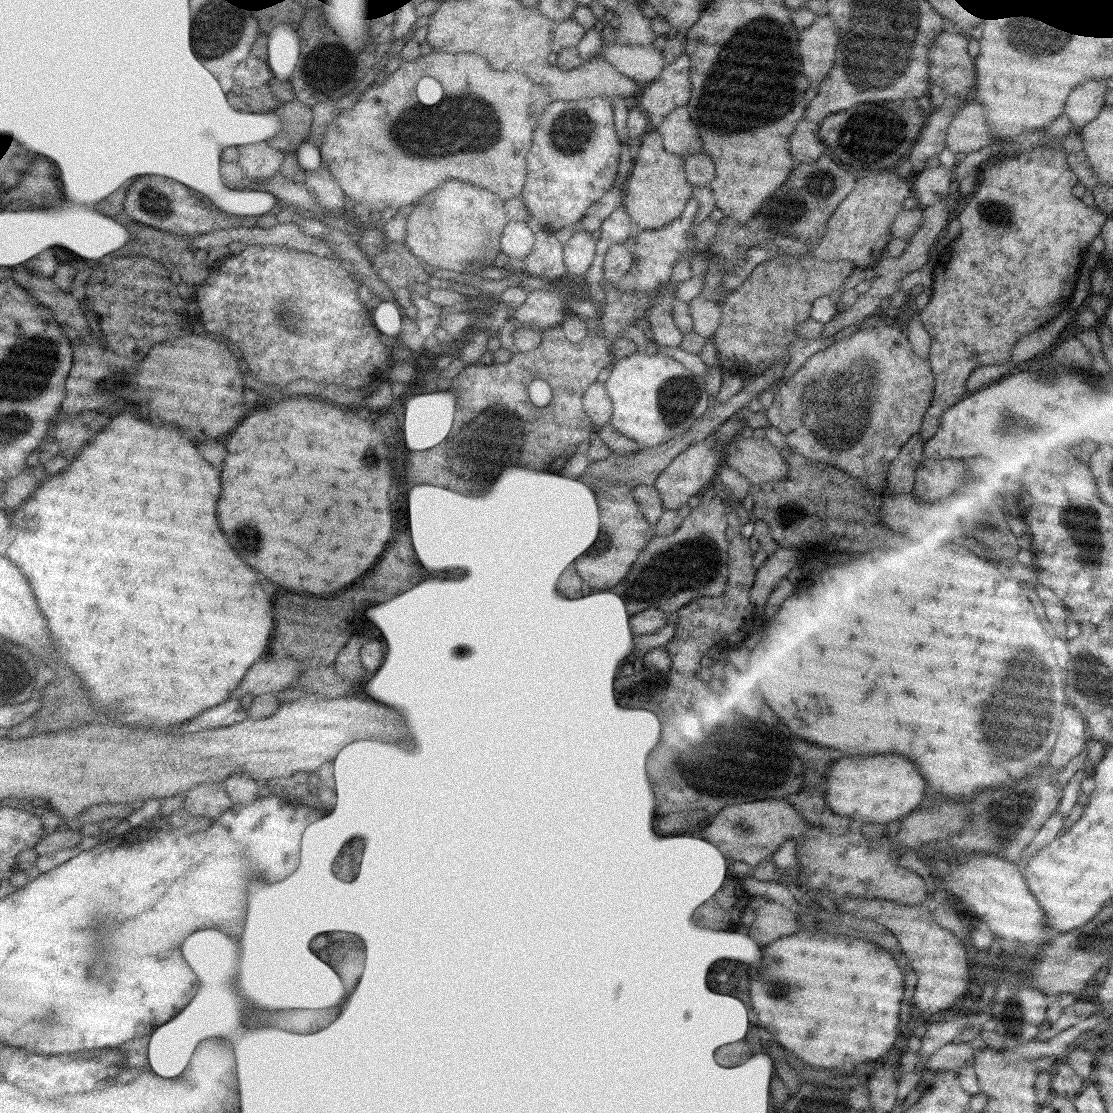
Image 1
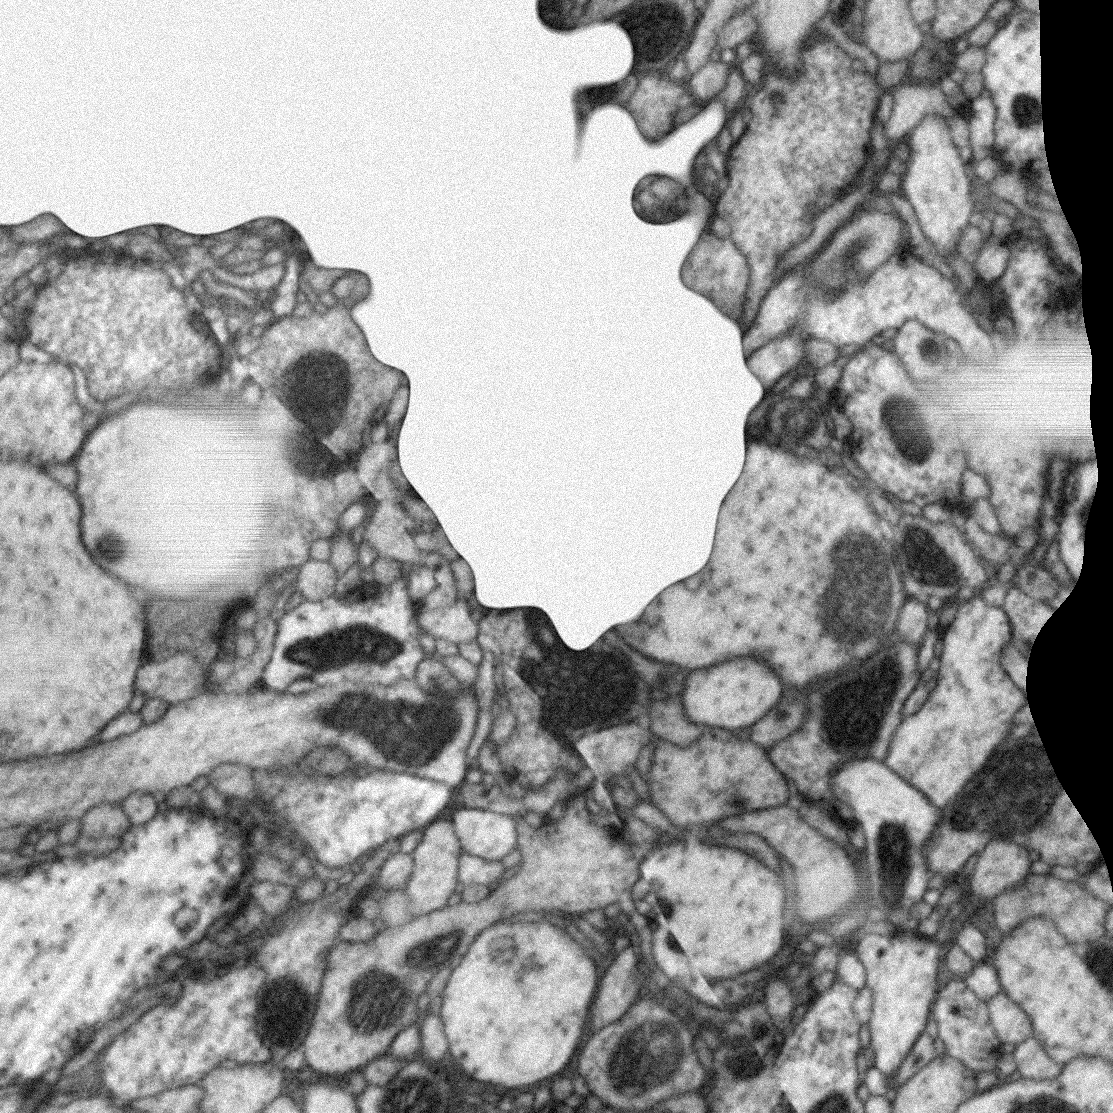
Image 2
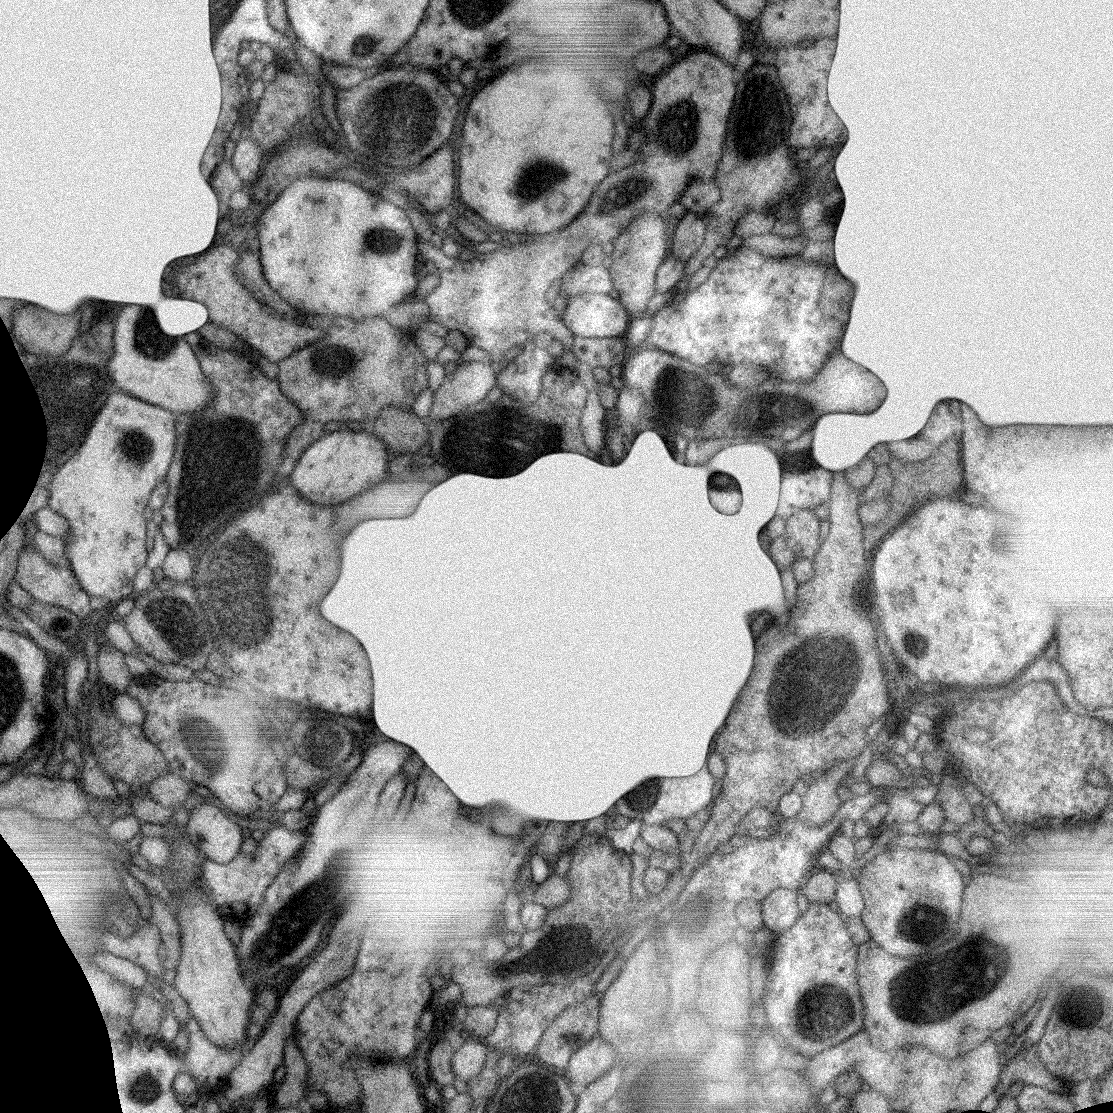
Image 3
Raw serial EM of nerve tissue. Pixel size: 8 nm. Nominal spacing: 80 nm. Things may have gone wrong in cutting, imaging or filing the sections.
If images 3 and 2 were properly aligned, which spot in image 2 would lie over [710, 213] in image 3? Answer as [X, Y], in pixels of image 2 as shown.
[351, 915]

